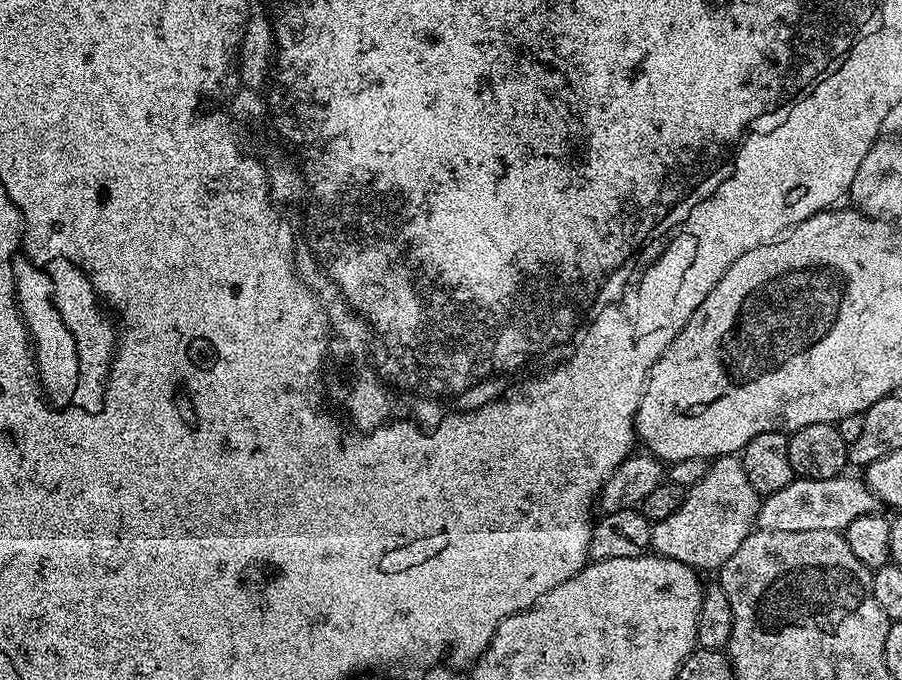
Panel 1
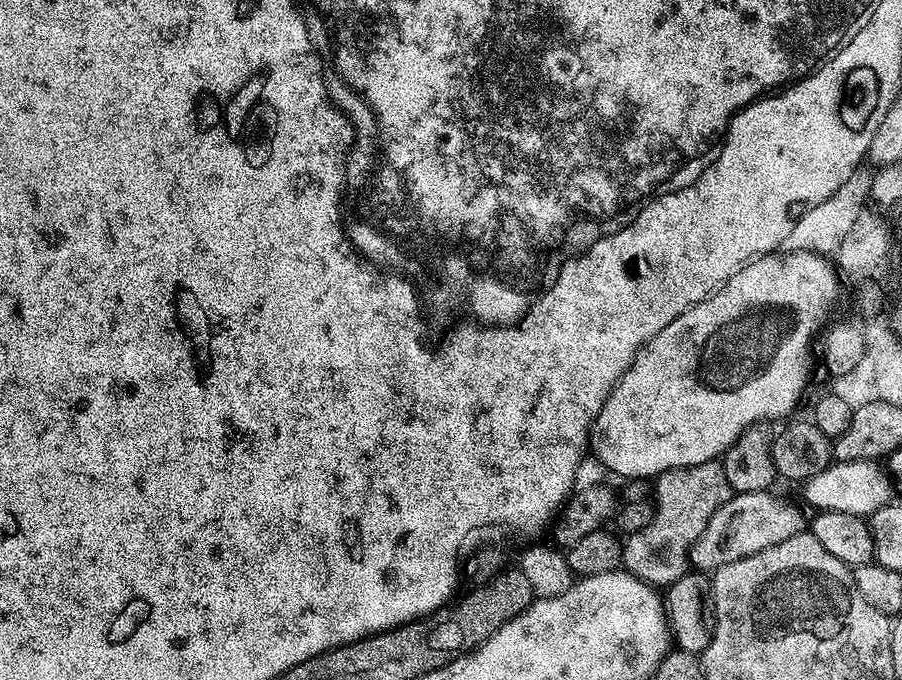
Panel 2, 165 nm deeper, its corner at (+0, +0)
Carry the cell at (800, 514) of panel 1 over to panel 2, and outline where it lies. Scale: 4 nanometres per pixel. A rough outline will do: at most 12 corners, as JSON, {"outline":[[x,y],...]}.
{"outline":[[771,491],[737,492],[689,554],[711,574],[805,531]]}

